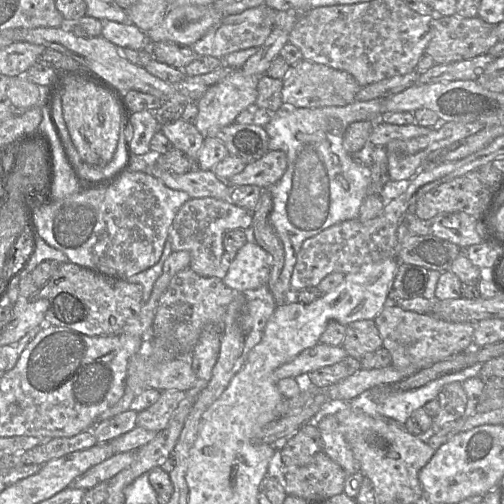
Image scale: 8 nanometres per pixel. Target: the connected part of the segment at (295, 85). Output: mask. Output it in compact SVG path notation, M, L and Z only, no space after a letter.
M305 59L289 67L282 87L284 106L297 108L346 106L355 101L356 94L361 88L349 73Z

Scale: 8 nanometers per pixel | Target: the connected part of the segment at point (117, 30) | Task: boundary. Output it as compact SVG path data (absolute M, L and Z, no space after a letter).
M109 20L102 21L102 35L118 48L133 50L149 49L147 33L140 30L132 23L117 23Z

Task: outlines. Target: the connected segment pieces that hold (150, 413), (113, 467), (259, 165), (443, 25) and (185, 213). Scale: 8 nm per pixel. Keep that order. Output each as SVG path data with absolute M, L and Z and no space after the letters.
M161 391L160 397L153 405L138 413L136 426L158 434L167 426L171 415L185 396L185 391Z
M134 451L116 453L112 457L97 464L79 477L70 485L71 488L89 490L100 482L108 482L113 476L127 468L134 459Z
M269 150L259 160L246 164L245 168L228 180L232 188L239 185L256 185L269 189L277 183L287 169L287 156L283 151Z
M433 15L431 27L433 36L424 53L432 57L434 64L449 64L486 54L498 42L494 26L486 23L479 16L464 18L458 15Z
M190 198L177 212L168 238L172 251L187 251L191 256L189 267L203 277L223 279L229 262L223 247L223 237L229 230L251 228L253 213L238 207L231 201L216 198Z

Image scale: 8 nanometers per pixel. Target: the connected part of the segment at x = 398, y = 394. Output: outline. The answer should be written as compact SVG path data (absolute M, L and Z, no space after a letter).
M476 363L462 371L441 376L419 388L408 391L395 390L378 404L371 400L369 391L362 392L361 396L349 403L371 416L390 418L403 425L413 411L423 408L432 400L438 399L438 394L445 385L453 382L463 383L469 378L477 377L481 369L482 364Z

